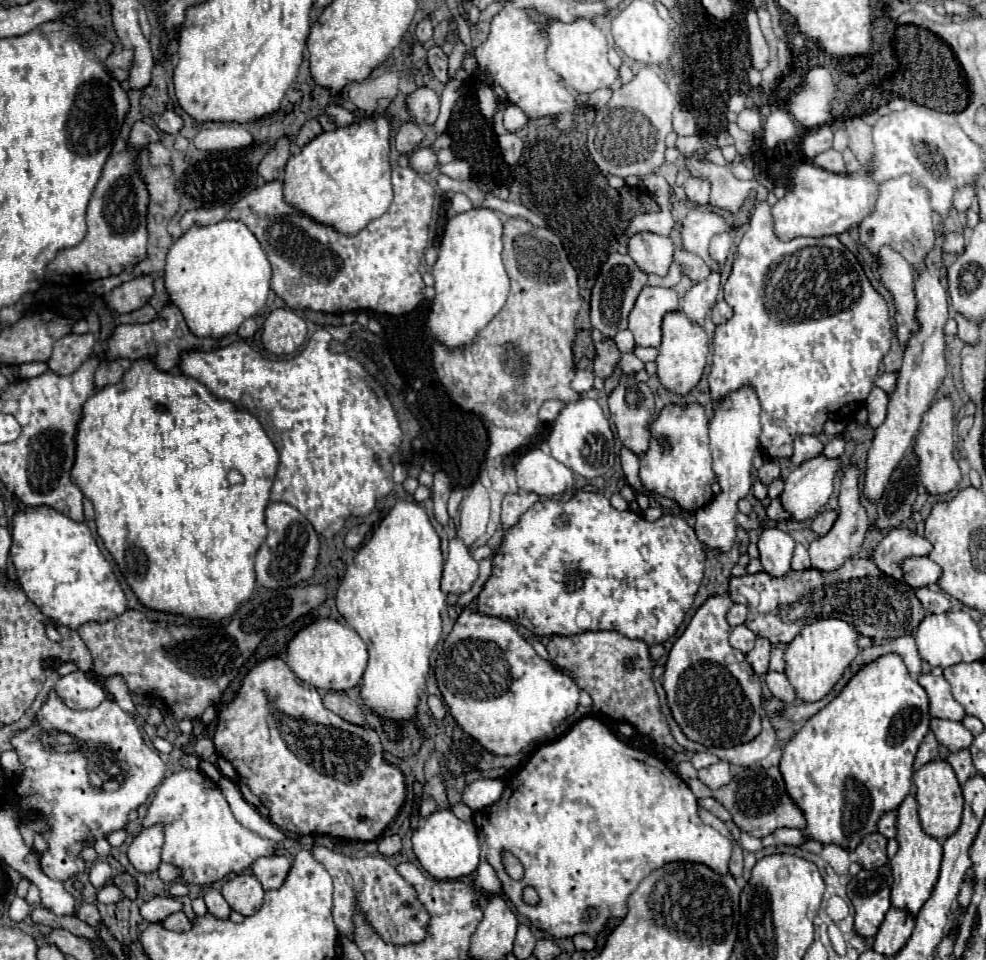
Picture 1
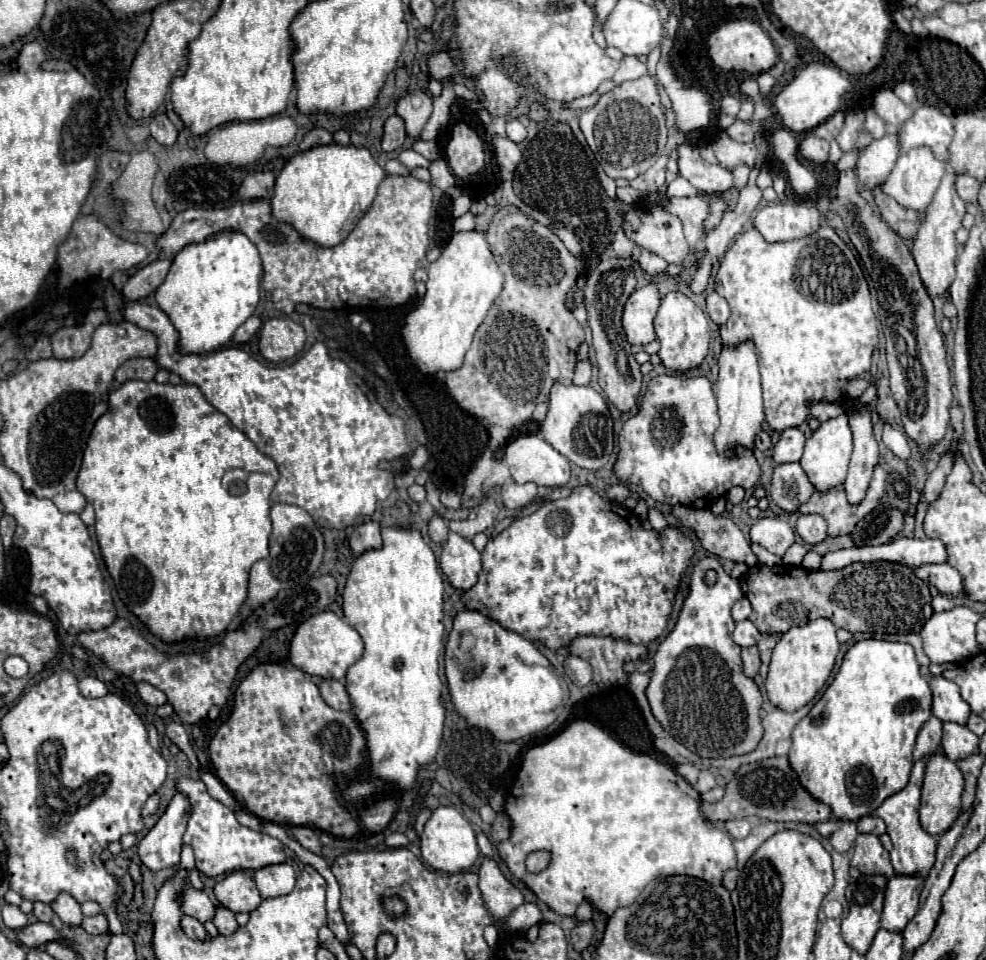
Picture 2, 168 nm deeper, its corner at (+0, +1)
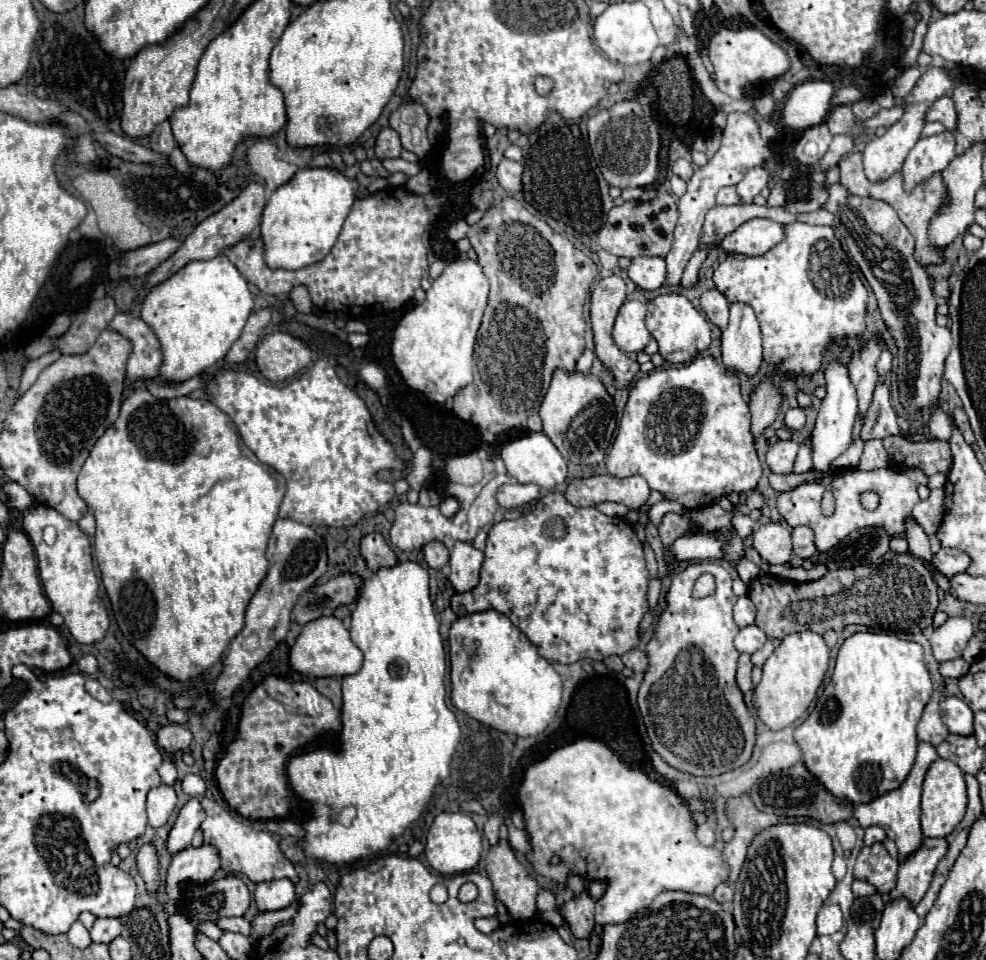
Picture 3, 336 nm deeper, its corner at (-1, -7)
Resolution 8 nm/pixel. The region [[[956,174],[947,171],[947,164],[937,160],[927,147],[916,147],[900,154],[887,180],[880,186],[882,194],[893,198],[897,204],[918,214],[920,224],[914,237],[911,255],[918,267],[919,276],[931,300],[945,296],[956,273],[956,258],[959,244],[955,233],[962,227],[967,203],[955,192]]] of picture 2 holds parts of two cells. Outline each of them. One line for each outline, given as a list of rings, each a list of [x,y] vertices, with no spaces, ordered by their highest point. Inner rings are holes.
[[[916,147],[908,153],[900,154],[893,166],[893,170],[887,176],[887,180],[881,184],[880,190],[882,194],[893,198],[904,209],[916,212],[920,222],[923,222],[931,200],[933,200],[933,196],[939,188],[941,178],[945,176],[946,172],[947,164],[937,160],[930,149]]]
[[[947,171],[941,178],[941,183],[931,200],[925,219],[919,224],[917,236],[912,239],[913,247],[910,252],[918,267],[921,282],[931,300],[939,295],[947,295],[949,286],[955,278],[958,253],[958,249],[955,251],[955,247],[959,247],[955,233],[962,227],[964,215],[967,212],[967,203],[959,198],[954,189],[956,176],[954,172]]]

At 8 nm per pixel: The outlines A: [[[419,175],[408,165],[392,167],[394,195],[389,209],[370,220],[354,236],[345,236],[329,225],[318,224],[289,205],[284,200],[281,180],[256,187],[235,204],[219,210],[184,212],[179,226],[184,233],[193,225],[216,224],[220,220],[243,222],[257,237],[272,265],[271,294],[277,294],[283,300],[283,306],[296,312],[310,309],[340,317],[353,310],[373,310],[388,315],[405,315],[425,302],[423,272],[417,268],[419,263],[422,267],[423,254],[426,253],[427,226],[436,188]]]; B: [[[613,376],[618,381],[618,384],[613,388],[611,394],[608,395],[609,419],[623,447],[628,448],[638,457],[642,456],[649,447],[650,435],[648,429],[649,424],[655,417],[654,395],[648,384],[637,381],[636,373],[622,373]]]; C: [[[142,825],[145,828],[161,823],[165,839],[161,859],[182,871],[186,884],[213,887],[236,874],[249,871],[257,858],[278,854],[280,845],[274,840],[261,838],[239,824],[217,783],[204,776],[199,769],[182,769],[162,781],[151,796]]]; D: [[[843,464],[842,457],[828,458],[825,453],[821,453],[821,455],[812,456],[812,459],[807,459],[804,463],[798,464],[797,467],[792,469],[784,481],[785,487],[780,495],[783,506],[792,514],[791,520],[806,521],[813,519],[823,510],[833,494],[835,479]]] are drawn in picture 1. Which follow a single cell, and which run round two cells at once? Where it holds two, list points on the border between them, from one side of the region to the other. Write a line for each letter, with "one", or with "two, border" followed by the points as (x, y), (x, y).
A: one
B: one
C: one
D: one

